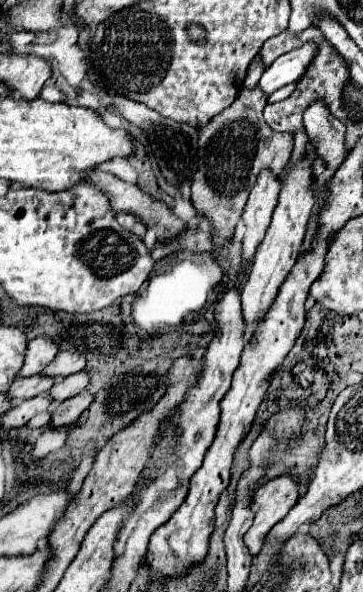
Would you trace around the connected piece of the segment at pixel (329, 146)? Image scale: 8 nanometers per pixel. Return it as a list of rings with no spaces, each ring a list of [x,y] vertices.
[[[315,100],[305,108],[303,124],[317,156],[325,160],[331,172],[335,172],[347,154],[345,124],[329,112],[325,100]]]

